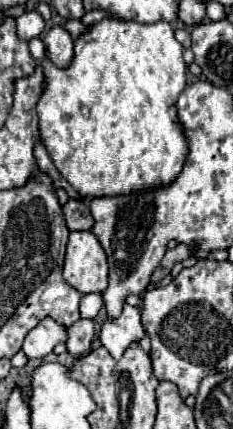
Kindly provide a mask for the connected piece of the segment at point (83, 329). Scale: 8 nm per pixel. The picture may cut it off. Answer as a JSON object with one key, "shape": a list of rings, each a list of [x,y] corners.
{"shape":[[[78,318],[70,328],[68,328],[68,352],[74,356],[84,356],[90,352],[90,344],[92,344],[92,336],[94,336],[94,320],[90,318]]]}

